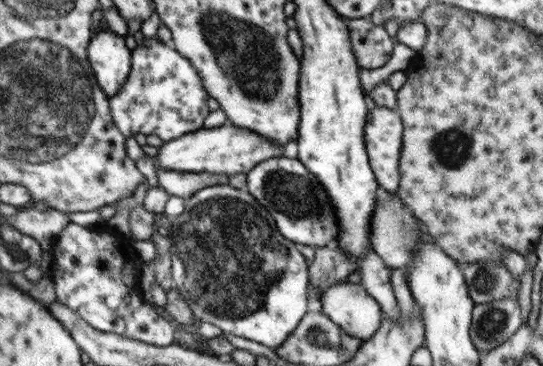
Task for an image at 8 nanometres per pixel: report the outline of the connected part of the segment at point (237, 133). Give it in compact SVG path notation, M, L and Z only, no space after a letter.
M226 123L214 128L203 127L191 134L163 142L156 158L157 164L164 169L230 177L234 174L246 174L257 163L268 158L282 157L284 148L254 131Z

